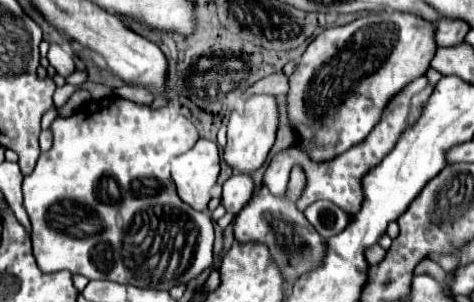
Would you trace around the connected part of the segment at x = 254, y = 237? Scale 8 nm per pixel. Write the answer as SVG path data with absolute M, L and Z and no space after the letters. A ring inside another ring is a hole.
M293 166L291 182L283 196L269 194L269 188L261 184L255 190L253 198L245 204L245 208L235 216L233 222L235 240L239 240L241 244L255 242L269 246L269 252L273 254L273 262L277 262L277 268L285 276L287 286L293 284L293 278L299 278L301 274L309 274L309 270L317 270L317 266L321 266L321 258L325 256L323 238L309 224L303 212L297 210L295 206L295 200L303 192L303 188L305 188L305 172L301 170L301 166Z

